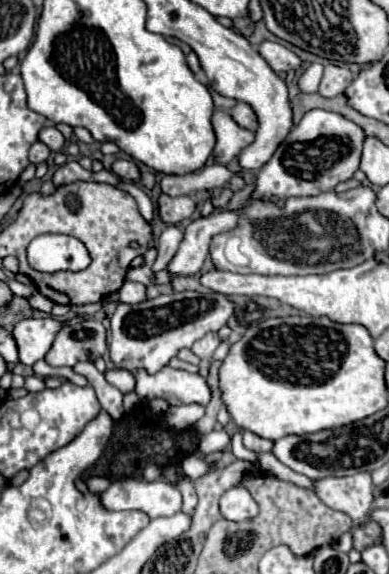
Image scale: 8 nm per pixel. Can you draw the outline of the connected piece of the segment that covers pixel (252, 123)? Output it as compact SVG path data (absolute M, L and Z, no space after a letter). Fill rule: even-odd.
M238 102L238 104L230 110L230 116L232 116L242 128L248 128L248 130L256 130L256 128L258 128L258 118L256 118L254 110L250 108L250 104L246 104L246 102Z

